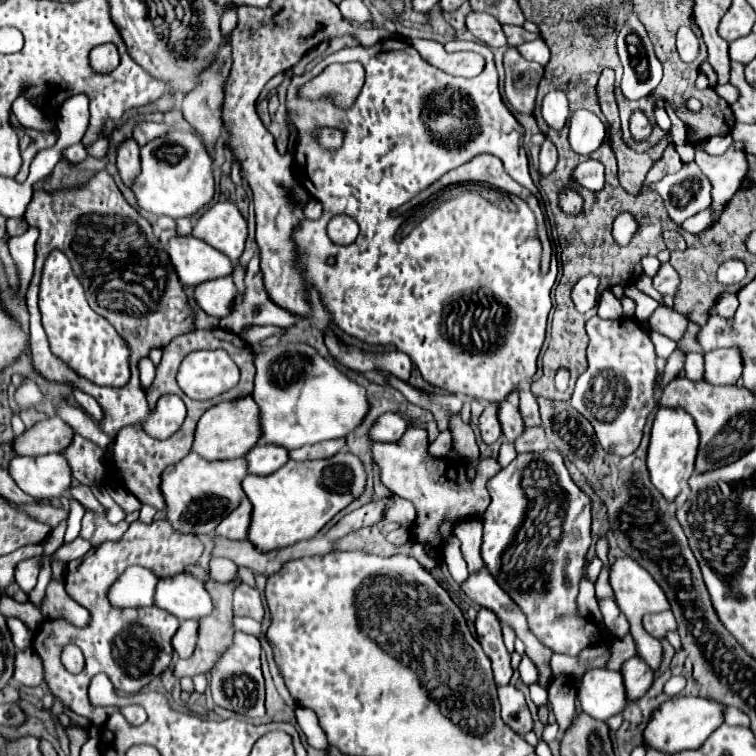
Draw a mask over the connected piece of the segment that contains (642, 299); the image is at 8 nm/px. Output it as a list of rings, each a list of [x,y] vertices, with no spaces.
[[[624,288],[624,294],[634,300],[634,304],[636,304],[636,320],[638,322],[646,322],[650,318],[650,314],[658,308],[656,300],[652,300],[650,296],[644,296],[640,290],[626,290]]]

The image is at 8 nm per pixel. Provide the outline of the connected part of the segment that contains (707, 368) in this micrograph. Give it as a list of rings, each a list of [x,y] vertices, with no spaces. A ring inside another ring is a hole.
[[[720,348],[704,354],[704,380],[712,386],[736,384],[742,374],[742,356],[738,348]]]

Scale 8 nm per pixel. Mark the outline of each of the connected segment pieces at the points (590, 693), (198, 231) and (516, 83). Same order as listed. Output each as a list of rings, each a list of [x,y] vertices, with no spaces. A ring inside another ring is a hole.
[[[606,668],[588,670],[582,678],[578,698],[582,702],[582,710],[588,716],[606,722],[626,708],[622,674]]]
[[[218,202],[200,216],[192,234],[238,262],[248,238],[248,226],[232,202]]]
[[[510,48],[504,56],[504,68],[506,68],[506,96],[514,110],[518,112],[532,112],[538,82],[542,78],[544,68],[536,62],[524,60],[516,48]]]

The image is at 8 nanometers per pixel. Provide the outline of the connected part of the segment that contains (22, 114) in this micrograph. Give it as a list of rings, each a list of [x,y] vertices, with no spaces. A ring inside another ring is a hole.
[[[18,98],[14,104],[12,104],[12,112],[16,114],[18,122],[24,126],[24,128],[31,128],[38,131],[49,131],[54,126],[54,120],[52,118],[46,118],[42,110],[38,110],[34,104],[30,104],[30,100],[26,98]]]

